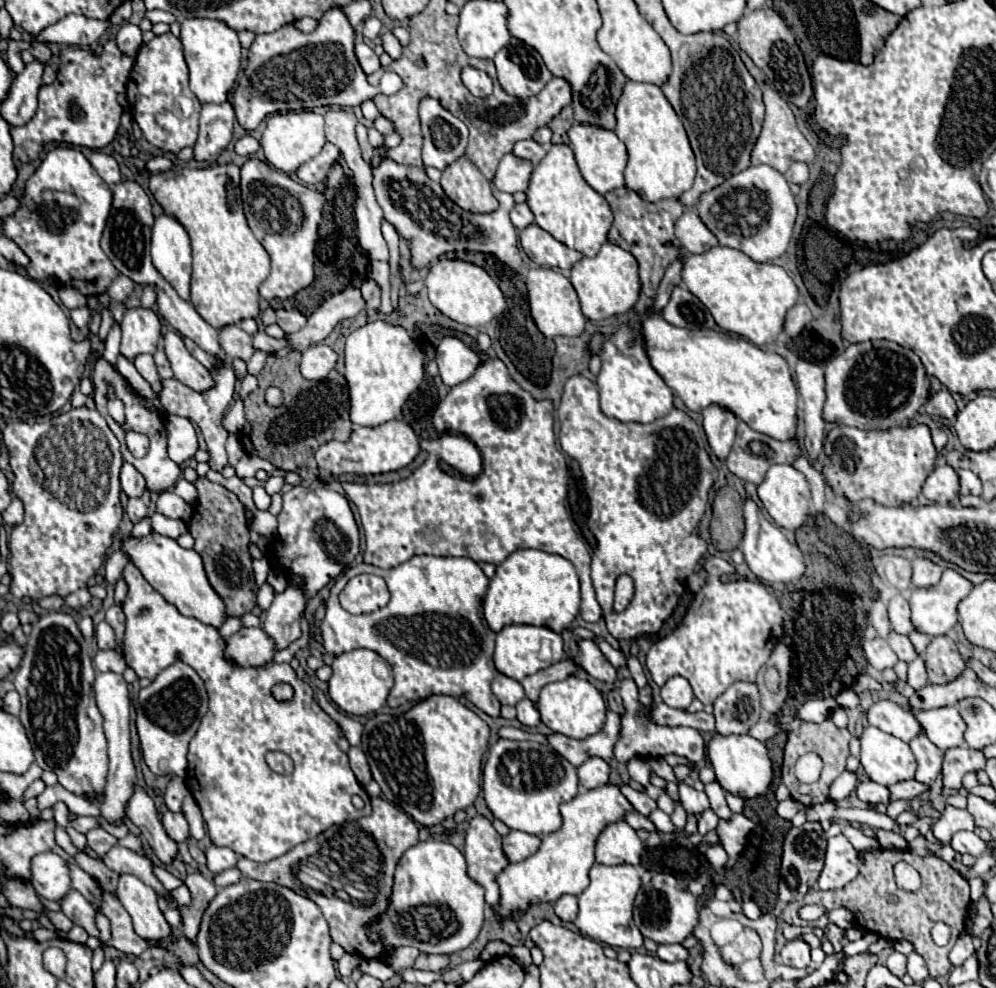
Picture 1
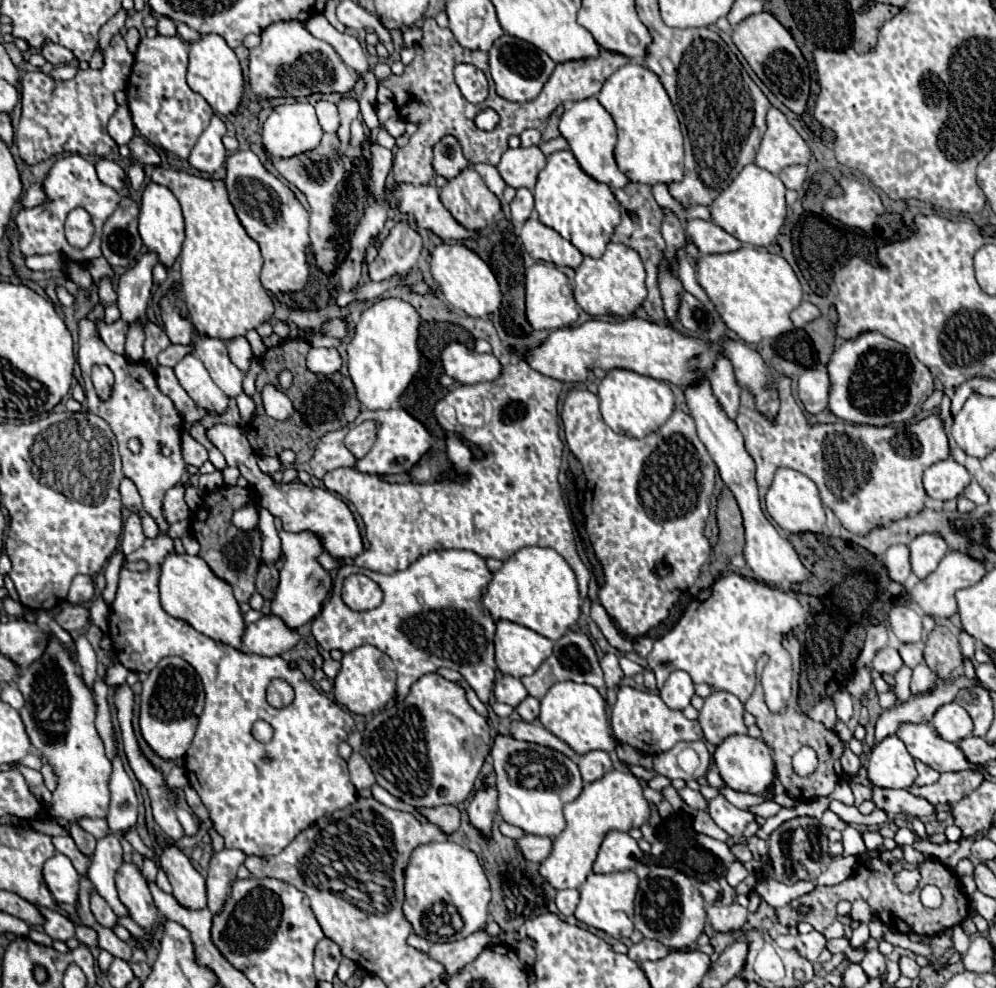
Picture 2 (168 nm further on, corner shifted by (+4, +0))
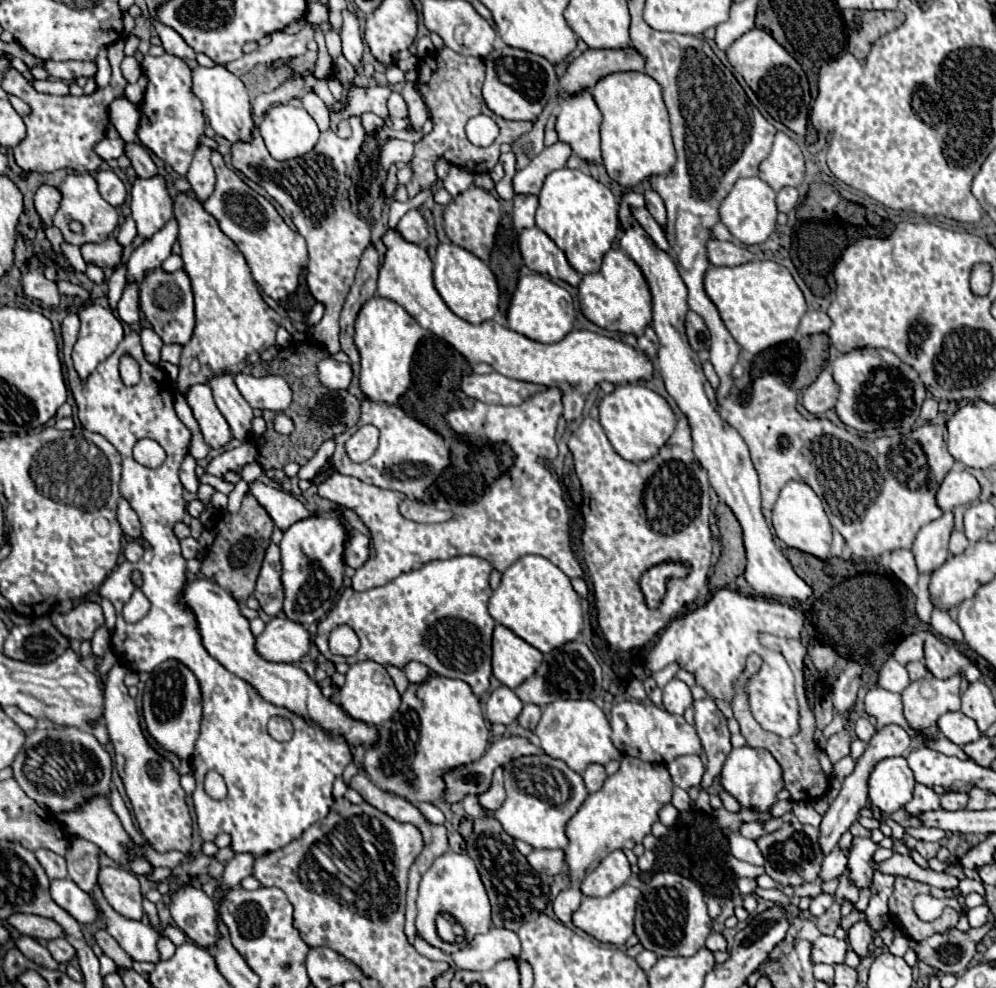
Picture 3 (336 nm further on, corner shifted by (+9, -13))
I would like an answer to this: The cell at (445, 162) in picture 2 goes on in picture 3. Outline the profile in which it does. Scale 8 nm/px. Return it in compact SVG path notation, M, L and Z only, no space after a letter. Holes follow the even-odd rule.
M451 167L451 171L449 171L449 175L447 175L447 179L443 181L443 187L453 195L453 197L457 197L459 193L463 193L463 191L467 191L469 189L469 185L473 183L473 173L471 171L465 171L463 167Z

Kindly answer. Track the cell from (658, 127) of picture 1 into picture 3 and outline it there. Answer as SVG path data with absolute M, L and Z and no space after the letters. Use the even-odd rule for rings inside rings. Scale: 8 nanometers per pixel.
M621 71L601 77L591 89L597 107L603 113L601 121L601 151L603 165L613 181L625 189L637 187L651 175L663 175L675 165L675 147L671 141L669 115L663 103L661 85L639 71Z

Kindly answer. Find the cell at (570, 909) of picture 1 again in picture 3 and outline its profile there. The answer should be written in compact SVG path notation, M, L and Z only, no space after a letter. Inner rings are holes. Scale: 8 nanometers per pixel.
M569 887L569 889L563 889L557 899L553 901L553 909L555 909L555 915L559 917L561 923L569 923L571 921L571 915L579 909L579 903L581 903L581 889L579 887Z

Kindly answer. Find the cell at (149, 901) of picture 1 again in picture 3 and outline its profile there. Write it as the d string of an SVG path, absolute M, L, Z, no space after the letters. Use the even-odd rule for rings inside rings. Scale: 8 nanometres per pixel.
M101 867L97 885L101 885L107 903L117 913L135 921L143 919L143 897L139 891L139 879L133 873L123 867Z

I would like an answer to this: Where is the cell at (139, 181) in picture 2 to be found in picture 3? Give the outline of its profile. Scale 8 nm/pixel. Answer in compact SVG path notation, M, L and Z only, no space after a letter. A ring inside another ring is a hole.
M131 216L125 218L118 230L116 238L123 247L130 245L137 235L136 224Z

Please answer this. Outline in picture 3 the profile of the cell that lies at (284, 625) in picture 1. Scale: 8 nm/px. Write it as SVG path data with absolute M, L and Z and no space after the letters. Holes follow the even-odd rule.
M343 507L331 513L309 515L289 531L283 533L281 541L281 563L283 563L283 585L285 603L283 611L291 621L301 625L317 623L333 607L335 597L339 597L345 573L345 543L349 541L349 523L343 519Z

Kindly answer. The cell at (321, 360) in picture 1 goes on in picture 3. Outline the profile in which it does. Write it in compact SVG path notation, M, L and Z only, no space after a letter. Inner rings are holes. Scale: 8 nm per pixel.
M333 357L319 363L319 381L329 389L347 389L353 379L353 369L349 363L339 363Z

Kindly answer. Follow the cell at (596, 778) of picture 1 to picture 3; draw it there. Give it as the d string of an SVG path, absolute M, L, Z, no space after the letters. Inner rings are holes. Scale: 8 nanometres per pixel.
M589 765L583 773L583 781L587 785L587 789L593 793L593 791L599 791L603 787L607 779L607 773L605 773L605 767L603 765Z

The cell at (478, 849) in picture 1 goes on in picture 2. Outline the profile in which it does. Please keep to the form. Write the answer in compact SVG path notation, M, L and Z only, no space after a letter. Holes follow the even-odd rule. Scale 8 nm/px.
M494 774L486 778L488 788L484 792L476 792L470 806L468 806L468 818L470 824L482 834L484 840L492 838L492 818L496 814L496 788L494 788Z

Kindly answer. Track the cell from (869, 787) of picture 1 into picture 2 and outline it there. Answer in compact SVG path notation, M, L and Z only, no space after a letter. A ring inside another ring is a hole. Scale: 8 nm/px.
M872 786L872 802L876 804L876 808L888 814L906 812L916 818L934 814L934 806L930 802L916 798L906 790L878 790L878 786Z

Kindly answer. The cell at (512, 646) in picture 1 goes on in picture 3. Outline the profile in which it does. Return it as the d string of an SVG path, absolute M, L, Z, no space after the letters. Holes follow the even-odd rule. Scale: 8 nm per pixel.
M503 625L493 631L493 677L515 689L541 665L543 653Z

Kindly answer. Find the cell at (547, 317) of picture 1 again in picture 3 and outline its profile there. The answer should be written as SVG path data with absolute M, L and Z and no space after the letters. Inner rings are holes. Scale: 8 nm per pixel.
M537 273L519 279L507 309L509 329L539 343L557 343L573 329L573 321L575 321L575 305L569 291L565 291L563 287L555 285L551 279L545 279L543 275Z

